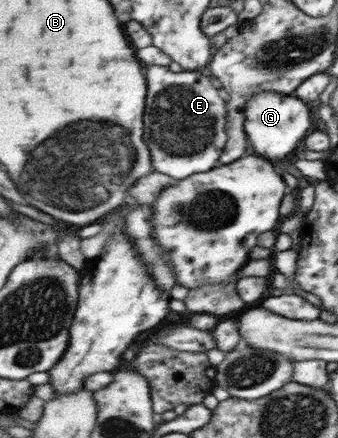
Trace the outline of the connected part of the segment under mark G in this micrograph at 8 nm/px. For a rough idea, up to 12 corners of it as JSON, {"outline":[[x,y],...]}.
{"outline":[[277,92],[245,104],[257,156],[283,160],[311,126],[299,98]]}

